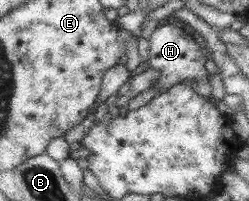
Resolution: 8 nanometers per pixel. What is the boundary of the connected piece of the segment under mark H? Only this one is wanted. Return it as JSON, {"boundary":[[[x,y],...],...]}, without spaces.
{"boundary":[[[166,23],[153,30],[148,40],[148,47],[149,54],[147,63],[149,67],[159,72],[158,80],[151,85],[151,87],[157,86],[157,92],[165,91],[170,86],[179,84],[179,82],[191,82],[191,84],[193,84],[193,90],[195,90],[199,96],[206,98],[210,96],[211,87],[208,81],[209,74],[204,67],[206,58],[192,37],[189,37],[181,29]]]}

